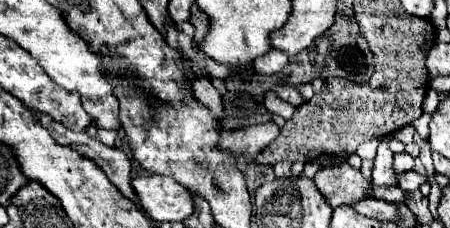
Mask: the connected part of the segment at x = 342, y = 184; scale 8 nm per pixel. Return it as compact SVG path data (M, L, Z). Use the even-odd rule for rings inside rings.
M346 161L342 165L328 165L314 177L316 187L326 197L332 207L354 205L360 199L372 197L372 179L366 179L360 169L350 167Z

